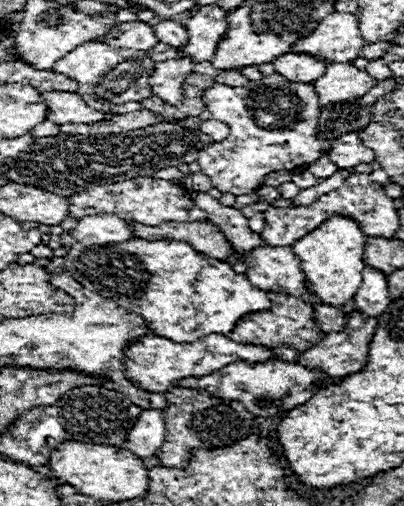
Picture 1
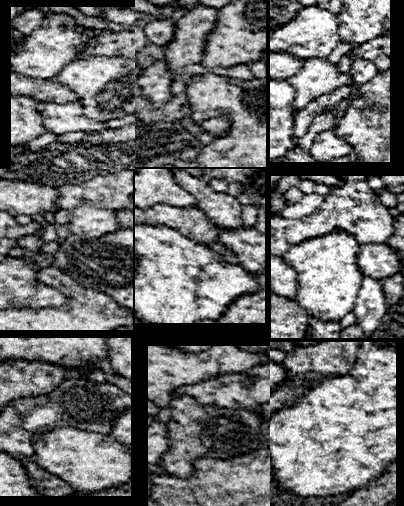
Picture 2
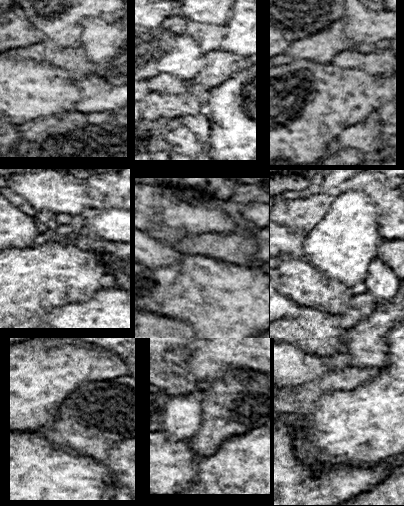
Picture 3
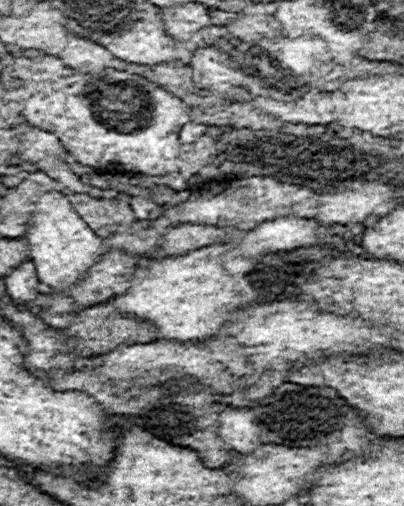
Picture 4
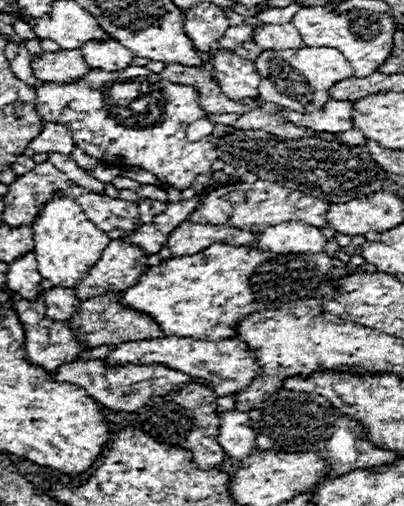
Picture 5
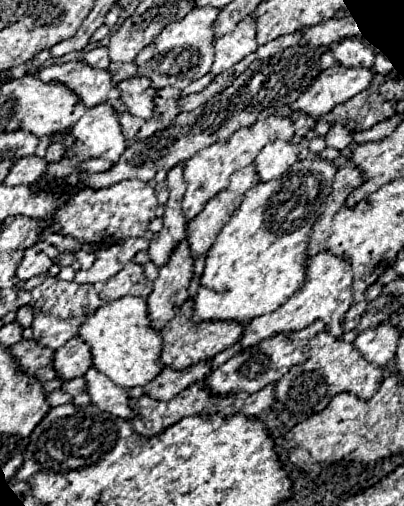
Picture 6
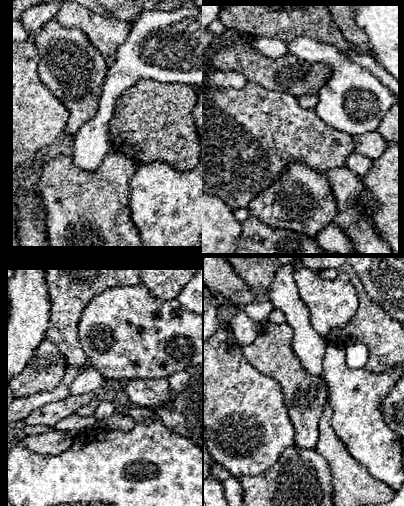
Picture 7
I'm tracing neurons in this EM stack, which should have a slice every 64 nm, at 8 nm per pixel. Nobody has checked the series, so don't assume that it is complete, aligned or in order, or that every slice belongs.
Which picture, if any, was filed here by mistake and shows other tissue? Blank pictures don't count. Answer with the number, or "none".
7

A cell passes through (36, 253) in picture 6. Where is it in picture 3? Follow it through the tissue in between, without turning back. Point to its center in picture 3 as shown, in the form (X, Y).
(365, 137)

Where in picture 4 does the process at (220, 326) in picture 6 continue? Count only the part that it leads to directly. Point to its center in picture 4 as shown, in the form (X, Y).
(98, 330)

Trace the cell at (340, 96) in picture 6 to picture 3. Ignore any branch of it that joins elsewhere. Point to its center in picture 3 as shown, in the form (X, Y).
(48, 190)

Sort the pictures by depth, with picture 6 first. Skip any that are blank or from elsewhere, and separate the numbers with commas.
6, 2, 1, 5, 4, 3

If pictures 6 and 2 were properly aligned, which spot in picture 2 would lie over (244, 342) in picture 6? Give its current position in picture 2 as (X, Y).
(238, 357)

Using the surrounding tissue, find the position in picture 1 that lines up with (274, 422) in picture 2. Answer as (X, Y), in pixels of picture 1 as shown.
(283, 418)

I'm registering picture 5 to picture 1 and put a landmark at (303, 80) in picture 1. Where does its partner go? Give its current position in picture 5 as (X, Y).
(111, 74)

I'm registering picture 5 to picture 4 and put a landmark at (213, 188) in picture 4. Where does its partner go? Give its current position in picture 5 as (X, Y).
(217, 189)

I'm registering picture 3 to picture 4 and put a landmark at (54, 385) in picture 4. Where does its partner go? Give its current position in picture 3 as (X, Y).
(353, 384)

